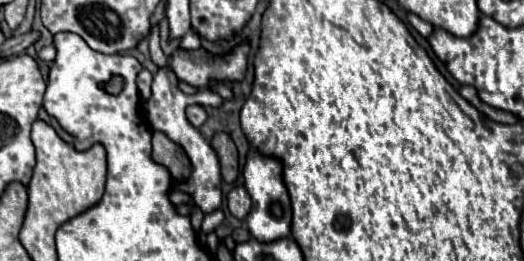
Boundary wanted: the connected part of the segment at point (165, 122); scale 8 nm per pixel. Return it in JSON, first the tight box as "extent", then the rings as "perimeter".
{"extent":[147,65,221,213],"perimeter":[[[171,65],[167,67],[159,67],[159,71],[155,73],[153,77],[153,97],[147,101],[147,117],[149,117],[149,123],[153,129],[157,131],[163,131],[171,141],[179,143],[189,159],[191,159],[191,165],[193,165],[193,173],[189,177],[187,183],[176,183],[172,190],[187,191],[193,195],[193,201],[195,205],[203,211],[203,213],[213,213],[215,209],[221,207],[221,175],[219,175],[219,159],[217,159],[217,153],[213,151],[213,147],[205,141],[205,137],[201,135],[199,129],[195,129],[187,115],[185,115],[185,109],[193,103],[193,95],[185,95],[181,89],[179,89],[179,81],[177,81],[177,75],[173,73]]]}

